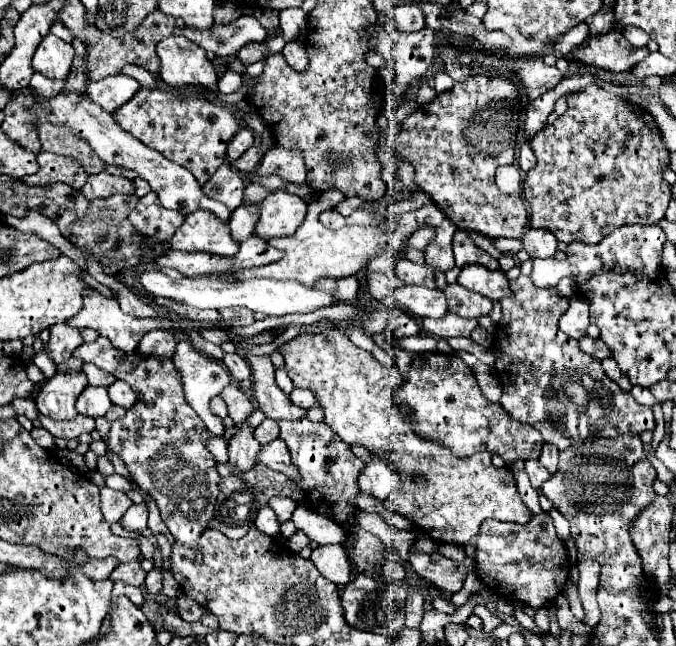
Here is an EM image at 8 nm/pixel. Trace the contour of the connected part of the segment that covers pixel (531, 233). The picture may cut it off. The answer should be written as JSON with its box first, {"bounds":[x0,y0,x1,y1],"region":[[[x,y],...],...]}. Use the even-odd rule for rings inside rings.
{"bounds":[521,229,557,259],"region":[[[529,229],[521,241],[533,259],[549,259],[557,253],[557,239],[547,229]]]}

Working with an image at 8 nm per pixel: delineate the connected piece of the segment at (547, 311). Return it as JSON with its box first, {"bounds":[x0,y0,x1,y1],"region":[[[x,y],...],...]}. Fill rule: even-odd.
{"bounds":[491,275,656,451],"region":[[[525,275],[511,281],[509,287],[511,295],[501,299],[503,321],[491,345],[491,351],[499,357],[495,367],[503,387],[501,407],[513,419],[539,429],[543,439],[559,451],[565,451],[569,443],[581,443],[581,439],[653,431],[656,421],[651,407],[639,405],[629,393],[615,393],[619,387],[605,375],[601,363],[587,357],[577,347],[577,341],[557,327],[559,317],[569,307],[569,299],[561,297],[557,289],[537,287]]]}

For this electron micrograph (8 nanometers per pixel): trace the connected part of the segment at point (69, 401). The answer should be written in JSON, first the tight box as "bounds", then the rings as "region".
{"bounds":[35,373,87,421],"region":[[[57,373],[45,381],[35,397],[39,411],[53,421],[69,421],[77,417],[75,401],[87,387],[87,377],[83,373]]]}

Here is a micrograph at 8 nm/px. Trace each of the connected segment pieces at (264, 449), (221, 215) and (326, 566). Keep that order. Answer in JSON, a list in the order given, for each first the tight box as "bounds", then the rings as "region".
[{"bounds":[257,439,297,479],"region":[[[273,439],[271,443],[261,445],[261,451],[257,455],[257,461],[261,465],[267,465],[269,469],[275,469],[279,473],[285,473],[289,479],[297,479],[297,469],[291,465],[291,457],[287,451],[287,445],[283,439]]]},{"bounds":[37,93,231,223],"region":[[[65,93],[65,95],[57,95],[57,97],[49,99],[49,101],[41,101],[41,99],[37,99],[37,101],[47,111],[53,113],[53,119],[51,119],[53,123],[61,123],[61,125],[71,127],[75,131],[75,135],[81,135],[105,163],[121,165],[123,169],[131,169],[141,179],[145,179],[151,185],[151,189],[159,195],[159,201],[161,201],[161,205],[165,209],[175,209],[175,211],[181,211],[185,215],[203,209],[203,211],[211,211],[223,223],[227,223],[231,219],[231,211],[223,203],[219,203],[219,201],[203,195],[201,185],[195,183],[195,177],[191,175],[191,171],[179,167],[177,163],[171,163],[169,159],[165,159],[155,149],[149,149],[141,141],[137,141],[135,137],[127,135],[127,131],[123,131],[113,121],[111,113],[99,109],[99,105],[95,105],[95,103],[91,103],[87,99],[87,95]]]},{"bounds":[311,545,351,587],"region":[[[323,545],[313,549],[311,561],[329,581],[345,587],[351,581],[351,563],[343,545]]]}]

